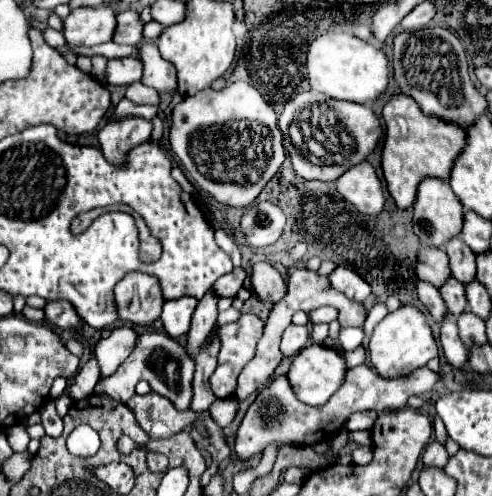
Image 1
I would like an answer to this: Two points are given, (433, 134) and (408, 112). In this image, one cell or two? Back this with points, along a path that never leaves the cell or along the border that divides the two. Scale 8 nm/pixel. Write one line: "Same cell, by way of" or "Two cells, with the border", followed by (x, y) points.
Same cell, by way of (421, 121)

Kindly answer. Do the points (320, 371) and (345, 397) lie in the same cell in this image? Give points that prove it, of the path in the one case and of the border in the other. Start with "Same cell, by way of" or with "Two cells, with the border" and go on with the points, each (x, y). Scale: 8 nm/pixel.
Two cells, with the border (287, 376), (298, 400), (301, 400), (304, 404), (316, 407), (326, 405), (326, 402), (344, 385), (349, 369)

